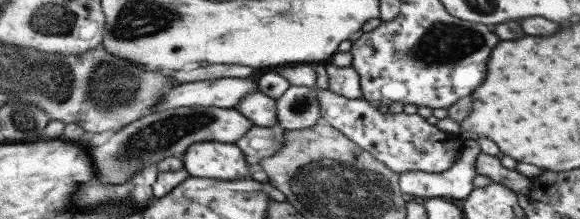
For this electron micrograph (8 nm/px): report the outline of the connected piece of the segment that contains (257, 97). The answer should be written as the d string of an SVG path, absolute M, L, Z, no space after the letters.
M260 91L248 92L234 106L242 116L245 116L254 126L271 127L277 124L275 117L275 100Z

